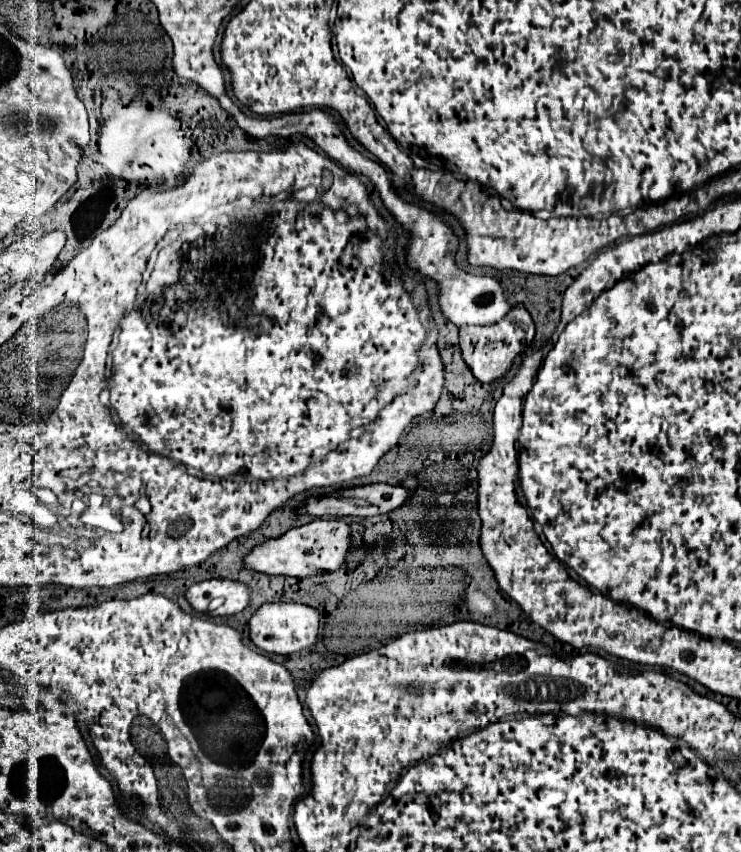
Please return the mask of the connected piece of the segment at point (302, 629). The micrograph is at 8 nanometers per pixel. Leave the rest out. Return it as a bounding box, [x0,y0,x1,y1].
[249,603,321,655]

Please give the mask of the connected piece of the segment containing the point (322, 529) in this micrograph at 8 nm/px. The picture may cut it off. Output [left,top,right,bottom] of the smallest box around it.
[245,519,353,579]

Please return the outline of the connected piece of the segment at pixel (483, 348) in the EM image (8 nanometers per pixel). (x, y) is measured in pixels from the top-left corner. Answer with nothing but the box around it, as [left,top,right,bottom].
[459,305,535,383]

